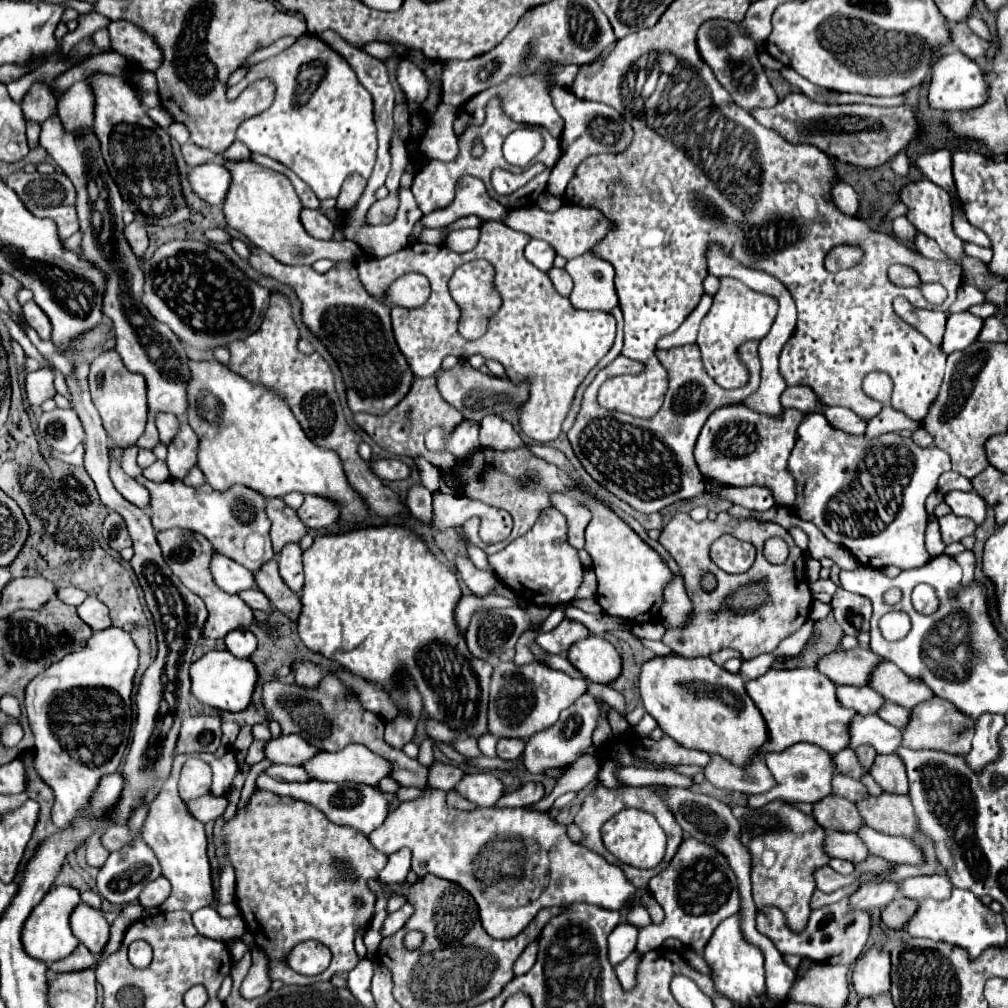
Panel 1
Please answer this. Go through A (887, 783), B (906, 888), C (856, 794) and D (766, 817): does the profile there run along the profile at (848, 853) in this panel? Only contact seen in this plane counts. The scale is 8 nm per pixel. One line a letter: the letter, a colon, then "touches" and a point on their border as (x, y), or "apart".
A: apart
B: apart
C: apart
D: touches (822, 849)

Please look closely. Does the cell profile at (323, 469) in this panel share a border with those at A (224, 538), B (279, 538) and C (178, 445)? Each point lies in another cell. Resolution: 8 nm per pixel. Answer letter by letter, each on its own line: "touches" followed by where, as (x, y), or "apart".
A: touches (234, 485)
B: touches (275, 497)
C: touches (197, 439)

